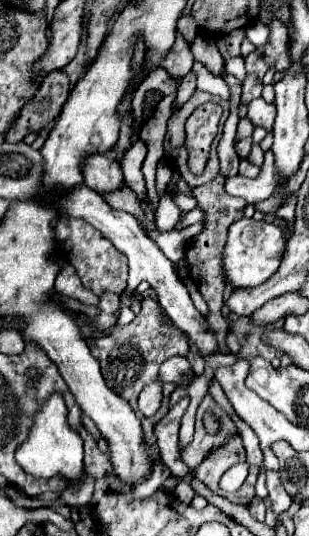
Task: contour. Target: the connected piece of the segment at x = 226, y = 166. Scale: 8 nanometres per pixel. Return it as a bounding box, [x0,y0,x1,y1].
[217,76,241,176]

